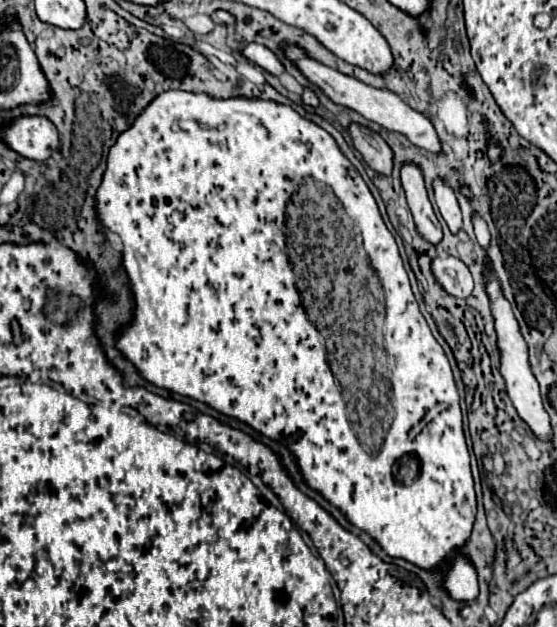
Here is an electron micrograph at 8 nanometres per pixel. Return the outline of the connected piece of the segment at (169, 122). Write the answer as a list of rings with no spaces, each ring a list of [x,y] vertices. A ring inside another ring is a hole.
[[[168,90],[162,96],[154,98],[150,106],[136,118],[134,126],[122,132],[116,144],[110,148],[108,168],[96,192],[96,200],[98,200],[96,210],[102,226],[108,232],[118,232],[124,244],[124,268],[128,272],[128,278],[132,280],[132,292],[136,300],[136,316],[134,316],[136,320],[122,330],[118,348],[128,360],[134,362],[140,374],[148,382],[160,388],[206,402],[218,412],[246,422],[260,434],[272,440],[286,442],[288,448],[298,458],[298,466],[304,474],[304,480],[314,490],[318,490],[330,504],[340,508],[354,526],[366,530],[374,540],[378,540],[388,556],[404,558],[420,568],[436,568],[442,560],[450,560],[452,566],[444,582],[446,590],[458,602],[474,600],[478,596],[476,570],[466,556],[454,552],[454,548],[466,544],[472,532],[474,514],[476,514],[476,496],[474,496],[474,480],[470,474],[470,454],[462,432],[458,390],[452,378],[452,370],[442,346],[432,336],[418,308],[396,240],[386,228],[374,196],[370,194],[358,170],[340,152],[334,138],[326,130],[302,118],[298,112],[294,112],[290,106],[284,104],[276,104],[270,100],[248,100],[248,98],[218,100],[206,94]],[[298,174],[308,174],[308,176],[300,180],[294,194],[290,196],[290,182],[286,180],[298,180]]]

